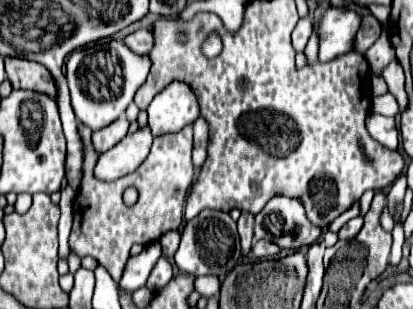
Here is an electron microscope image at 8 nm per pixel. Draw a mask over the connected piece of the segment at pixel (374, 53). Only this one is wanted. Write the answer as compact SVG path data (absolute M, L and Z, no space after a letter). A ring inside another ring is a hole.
M385 29L382 30L380 38L376 40L376 44L370 46L364 56L368 58L370 70L372 70L374 76L382 76L382 70L384 70L392 60L396 60L394 48L392 48L392 44L390 44L390 40L388 40L388 32Z

